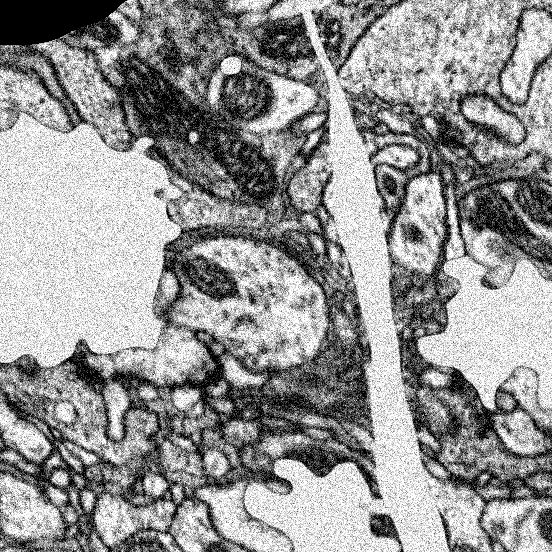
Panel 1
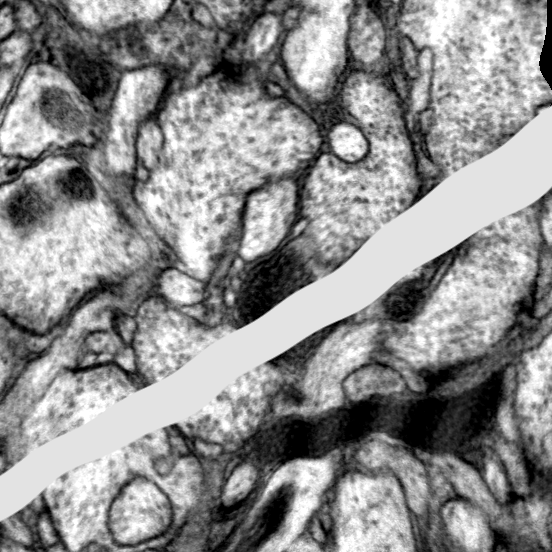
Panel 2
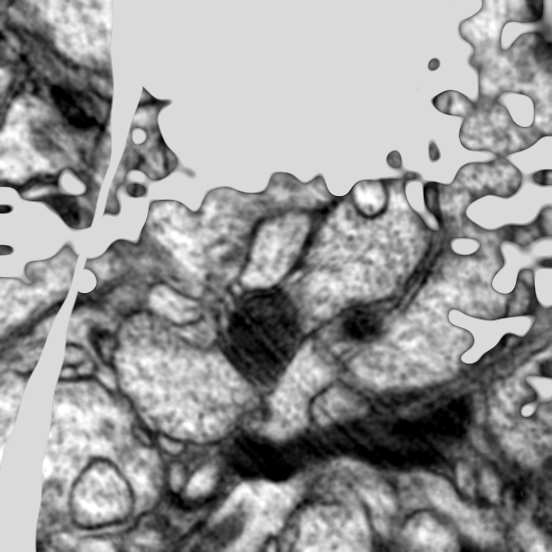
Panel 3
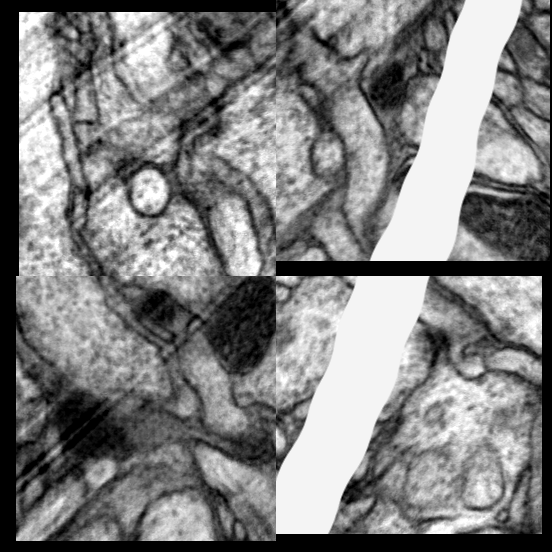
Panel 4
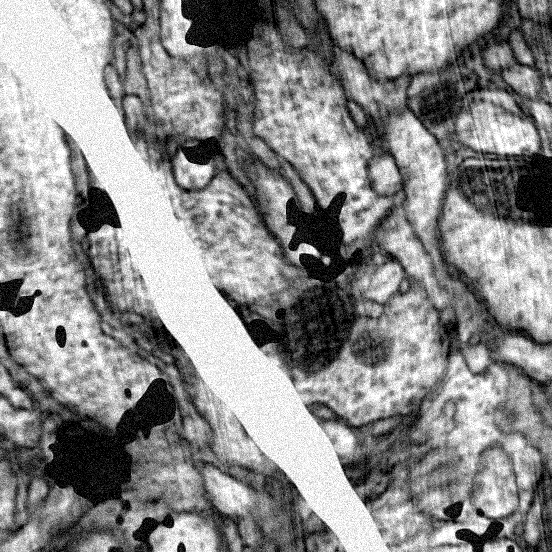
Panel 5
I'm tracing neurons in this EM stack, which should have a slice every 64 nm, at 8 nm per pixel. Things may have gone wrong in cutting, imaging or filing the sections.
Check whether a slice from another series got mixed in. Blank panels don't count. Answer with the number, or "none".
1

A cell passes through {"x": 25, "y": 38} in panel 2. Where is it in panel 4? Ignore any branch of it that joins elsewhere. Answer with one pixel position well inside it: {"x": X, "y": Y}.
{"x": 506, "y": 87}

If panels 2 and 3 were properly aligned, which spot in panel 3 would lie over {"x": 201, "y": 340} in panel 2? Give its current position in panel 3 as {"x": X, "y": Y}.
{"x": 190, "y": 367}

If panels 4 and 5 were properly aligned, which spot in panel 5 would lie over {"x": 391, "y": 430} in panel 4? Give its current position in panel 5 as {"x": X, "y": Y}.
{"x": 409, "y": 424}

